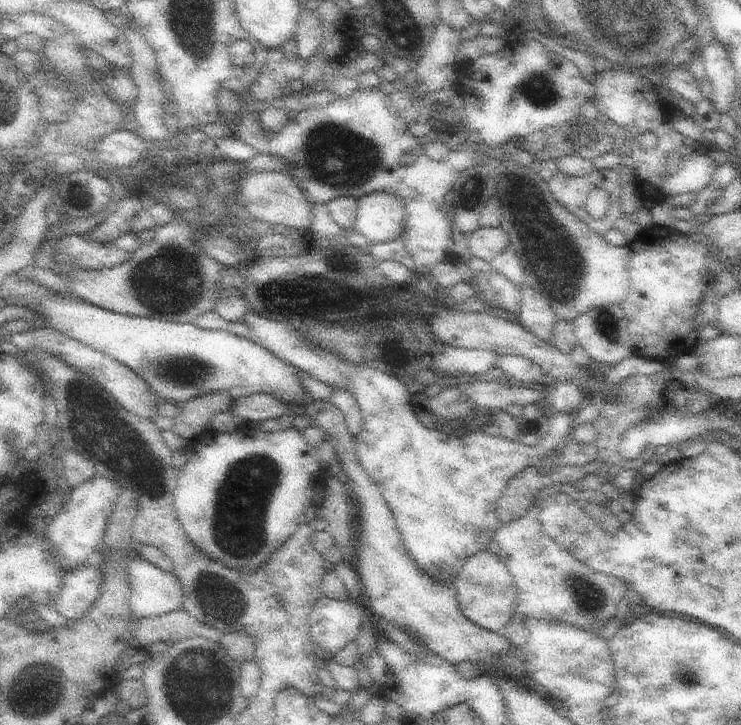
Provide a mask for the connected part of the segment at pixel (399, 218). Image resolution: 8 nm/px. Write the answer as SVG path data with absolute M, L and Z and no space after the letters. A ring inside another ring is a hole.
M374 192L358 200L358 218L353 228L373 243L400 239L408 210L402 200L388 192Z

